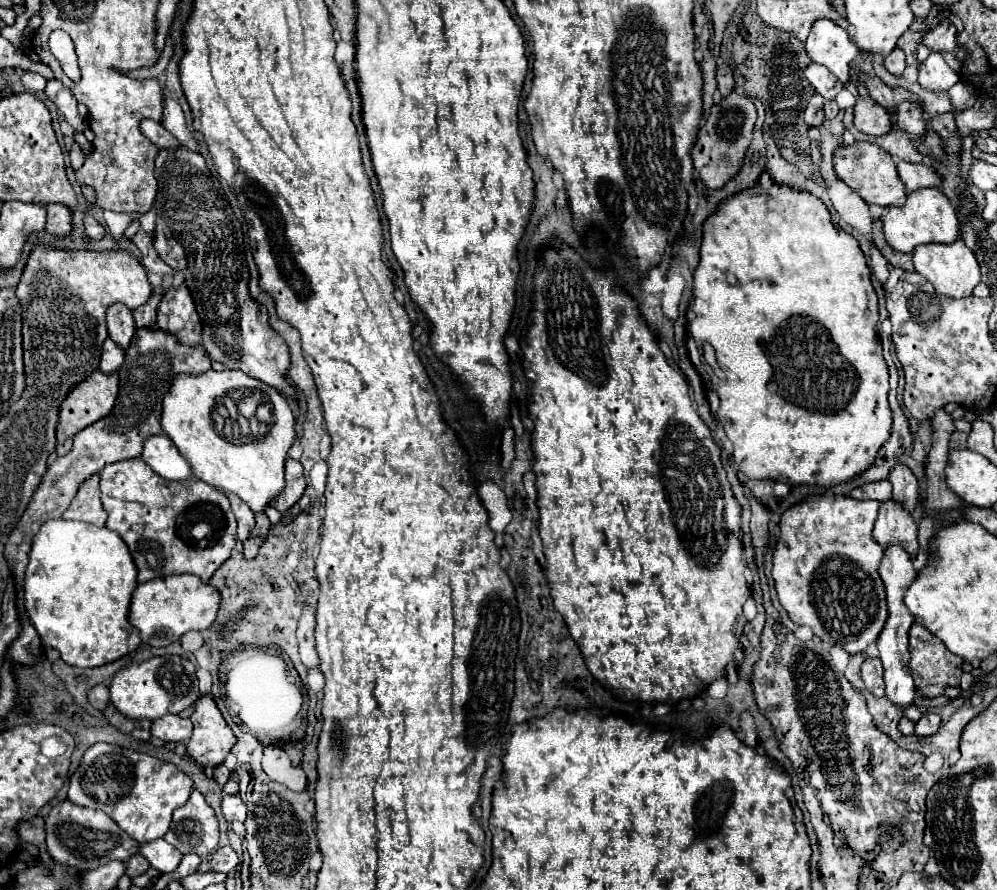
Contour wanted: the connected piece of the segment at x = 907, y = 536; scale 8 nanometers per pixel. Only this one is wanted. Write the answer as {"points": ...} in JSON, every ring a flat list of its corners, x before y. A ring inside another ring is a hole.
{"points":[[888,500,880,504,874,538,880,542,882,548,888,544,904,546,912,556,918,552,918,524,912,514,904,514,896,502]]}

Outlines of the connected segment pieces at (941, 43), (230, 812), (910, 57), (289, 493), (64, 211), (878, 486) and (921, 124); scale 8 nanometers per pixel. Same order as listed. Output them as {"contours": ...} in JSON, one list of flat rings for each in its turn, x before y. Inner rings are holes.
{"contours":[[[948,18,938,20,936,26,932,26,924,40,922,40,928,48,932,48,932,52,938,50,954,50,956,48,956,28]],[[226,796,222,800,222,814,224,814,228,824,244,822,246,820,246,806,240,800,240,796]],[[908,32,908,34,902,34,900,36,900,42,898,42,898,48,904,50,906,54,906,64,916,64,916,44,918,40,922,38,922,32]],[[288,458,286,460,286,486,282,490,282,494,278,494,270,506,274,506,278,512,286,512,290,506,294,506,300,496,304,494,306,488,306,480,304,480,304,468,298,460]],[[48,204,48,220,46,220,46,230,58,236,64,236,70,232,72,220,70,220,70,210,60,204]],[[888,480,870,482,870,484,854,488,850,492,850,496,858,498,858,500,878,500,878,502,884,502,884,500,892,498,892,484]],[[900,102,898,104,898,120,896,126,904,132,908,132,910,136,920,136,926,132,926,120,924,120,924,112,920,108,916,108,912,102]]]}

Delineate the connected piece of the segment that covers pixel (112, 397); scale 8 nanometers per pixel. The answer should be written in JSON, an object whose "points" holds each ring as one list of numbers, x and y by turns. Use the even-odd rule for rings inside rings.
{"points":[[94,370,60,406,56,440,62,444,66,438,72,438,86,426,110,414,118,396,118,374,104,374]]}

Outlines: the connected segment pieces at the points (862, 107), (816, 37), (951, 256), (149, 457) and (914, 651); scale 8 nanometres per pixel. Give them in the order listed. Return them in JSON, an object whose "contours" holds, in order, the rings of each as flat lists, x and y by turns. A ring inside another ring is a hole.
{"contours":[[[872,98,856,102,856,128,868,136,884,136,892,132,892,116]],[[816,20,808,38,806,38,808,58,816,64,826,66,834,76,840,78,842,84,850,80,850,60,854,60,860,50,852,46,846,30,842,30,832,20]],[[956,240,952,244,922,244,912,252,912,260,914,260,916,272,920,272,936,288,936,292,952,298,970,296,976,284,980,282,980,266,972,250,966,248,962,240]],[[166,434,152,436,144,442,142,460,164,480,172,482,184,482,188,478,194,478,188,460,178,452,174,442,166,438]],[[914,624,910,628,910,674,916,682,916,688,924,696,940,696,948,686,958,688,960,686,960,676,962,676,962,664,956,654,952,654,948,648,944,648,944,642,940,638,932,636,924,626]]]}

